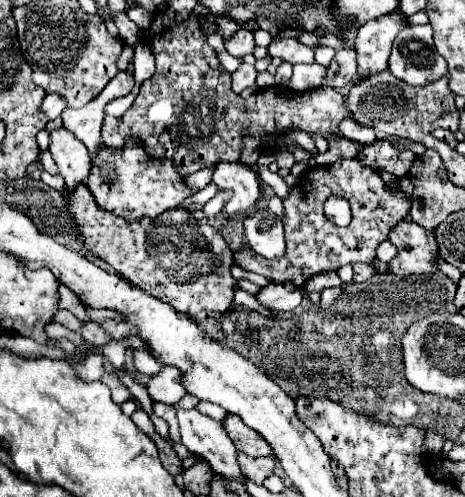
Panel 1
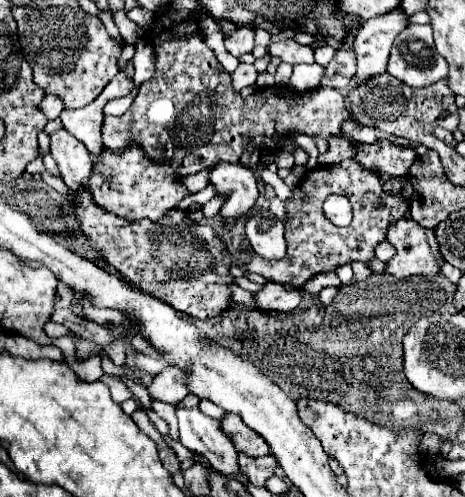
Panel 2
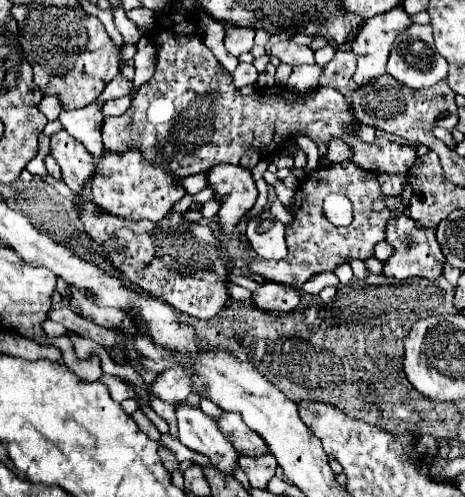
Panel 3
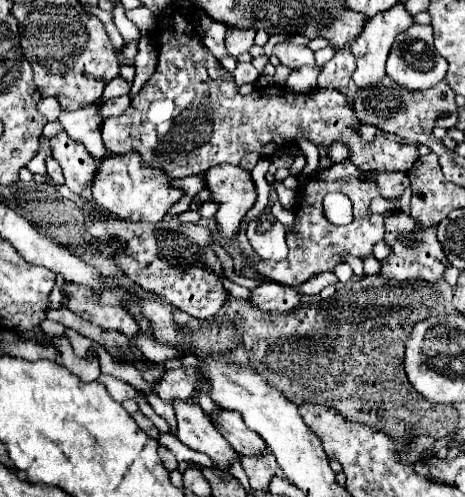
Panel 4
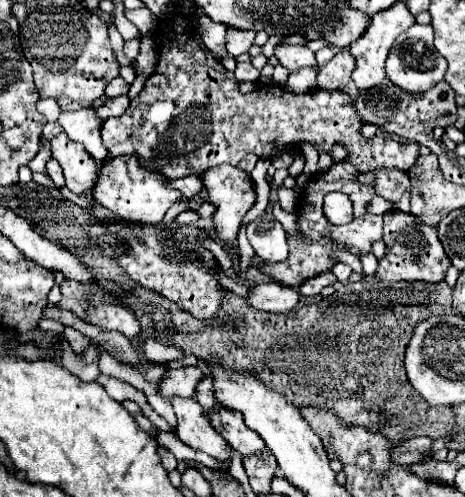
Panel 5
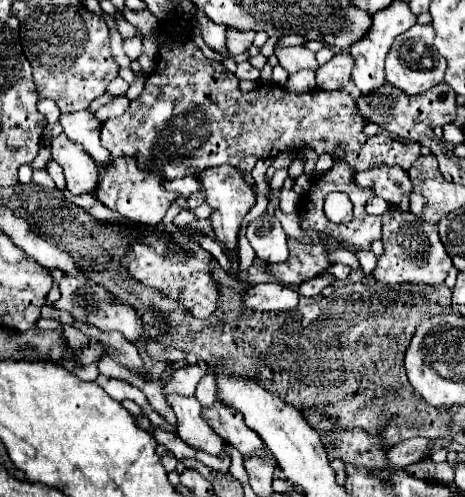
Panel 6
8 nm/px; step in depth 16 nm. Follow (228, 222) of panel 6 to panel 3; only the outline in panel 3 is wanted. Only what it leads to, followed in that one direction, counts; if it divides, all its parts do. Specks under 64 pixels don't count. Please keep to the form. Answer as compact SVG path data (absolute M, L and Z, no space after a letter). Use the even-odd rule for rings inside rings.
M220 164L208 170L208 186L214 192L214 200L220 202L216 218L222 234L232 236L238 222L258 198L252 172L242 166Z

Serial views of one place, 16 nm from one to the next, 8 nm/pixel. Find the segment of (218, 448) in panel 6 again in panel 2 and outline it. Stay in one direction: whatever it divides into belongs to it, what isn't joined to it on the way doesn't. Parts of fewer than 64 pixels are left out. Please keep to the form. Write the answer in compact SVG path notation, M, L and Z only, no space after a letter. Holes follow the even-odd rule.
M180 406L176 408L176 416L180 422L180 442L188 450L206 456L214 470L226 476L236 476L238 452L220 430L220 424L198 408Z

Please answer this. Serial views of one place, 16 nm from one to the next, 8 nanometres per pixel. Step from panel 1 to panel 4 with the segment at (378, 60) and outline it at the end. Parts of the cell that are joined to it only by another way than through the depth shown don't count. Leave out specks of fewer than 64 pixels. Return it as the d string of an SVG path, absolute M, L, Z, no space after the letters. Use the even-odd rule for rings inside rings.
M402 2L394 4L392 10L388 12L378 12L374 18L368 20L364 32L358 36L358 40L354 40L350 44L350 52L356 56L358 60L358 66L356 66L356 72L352 74L352 80L356 82L358 88L372 88L376 86L384 76L384 64L386 64L386 58L388 58L388 52L392 48L392 42L396 40L396 36L400 32L406 32L410 26L414 24L414 16L404 8Z

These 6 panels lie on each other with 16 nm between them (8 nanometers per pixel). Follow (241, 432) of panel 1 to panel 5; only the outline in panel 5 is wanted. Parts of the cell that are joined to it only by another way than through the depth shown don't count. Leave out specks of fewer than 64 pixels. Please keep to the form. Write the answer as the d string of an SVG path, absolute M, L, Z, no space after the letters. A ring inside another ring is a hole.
M214 404L212 410L204 410L204 416L212 428L242 456L252 456L254 452L264 450L264 442L244 424L240 412L230 410L222 404Z

